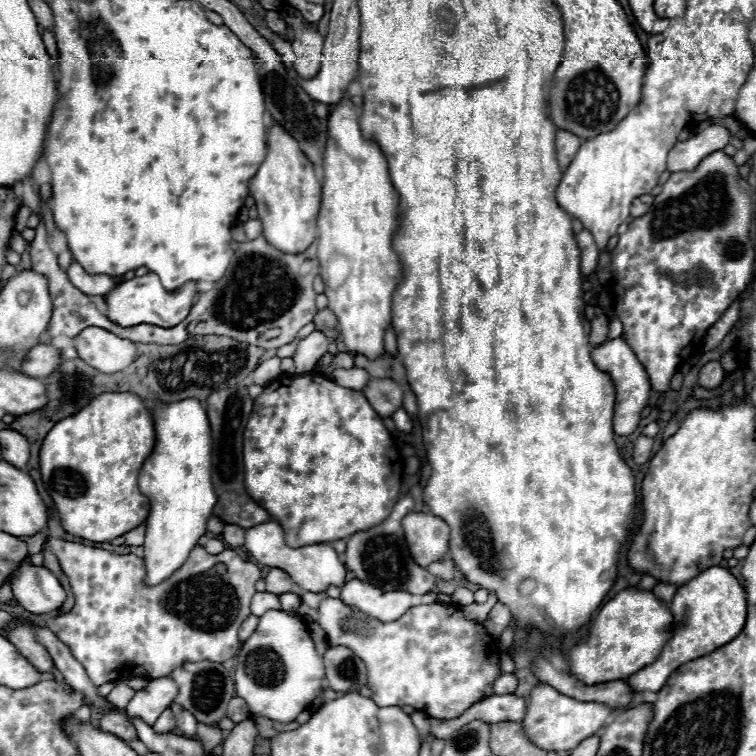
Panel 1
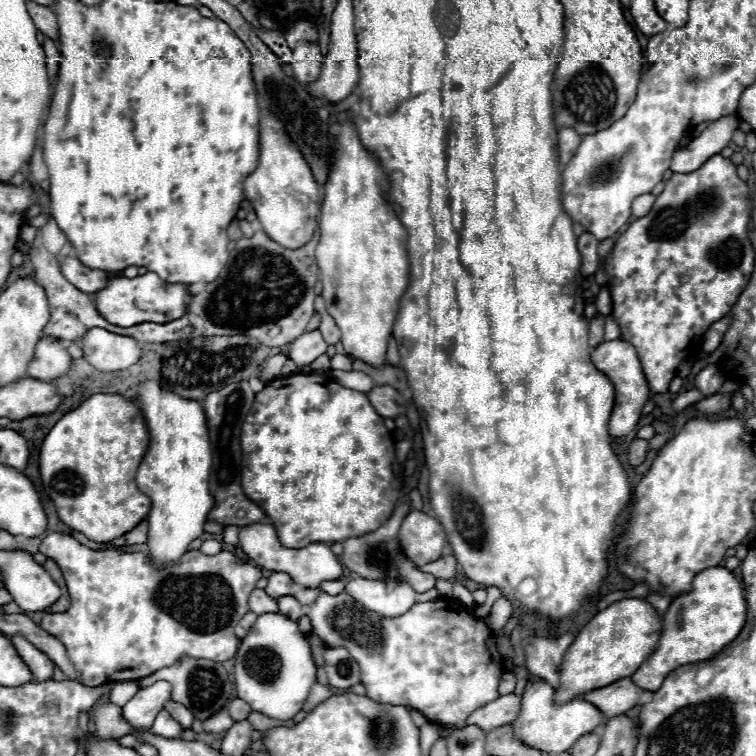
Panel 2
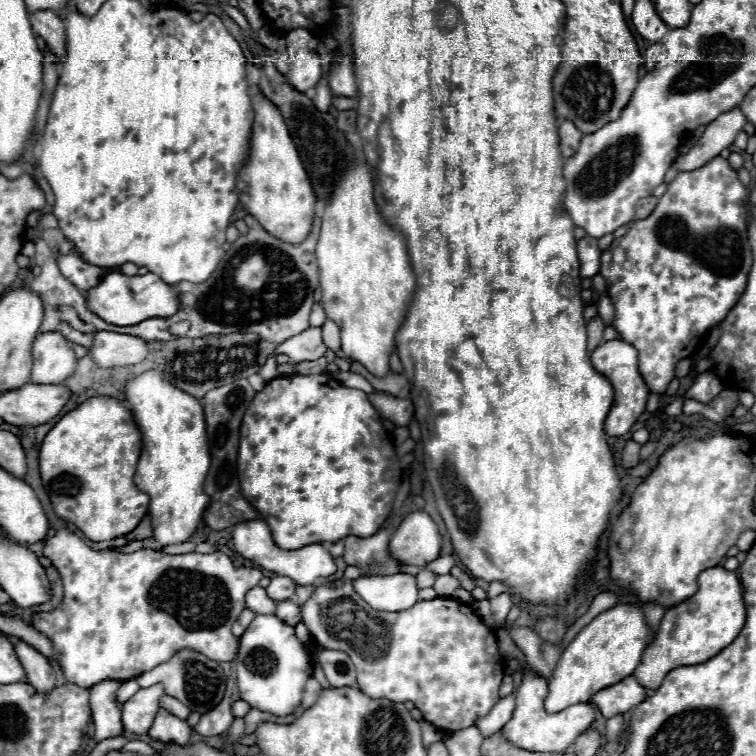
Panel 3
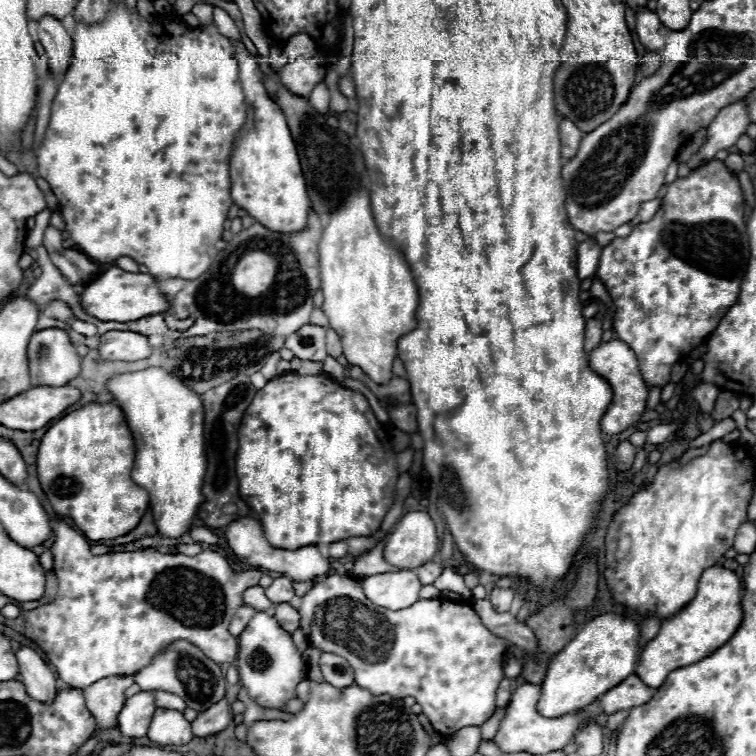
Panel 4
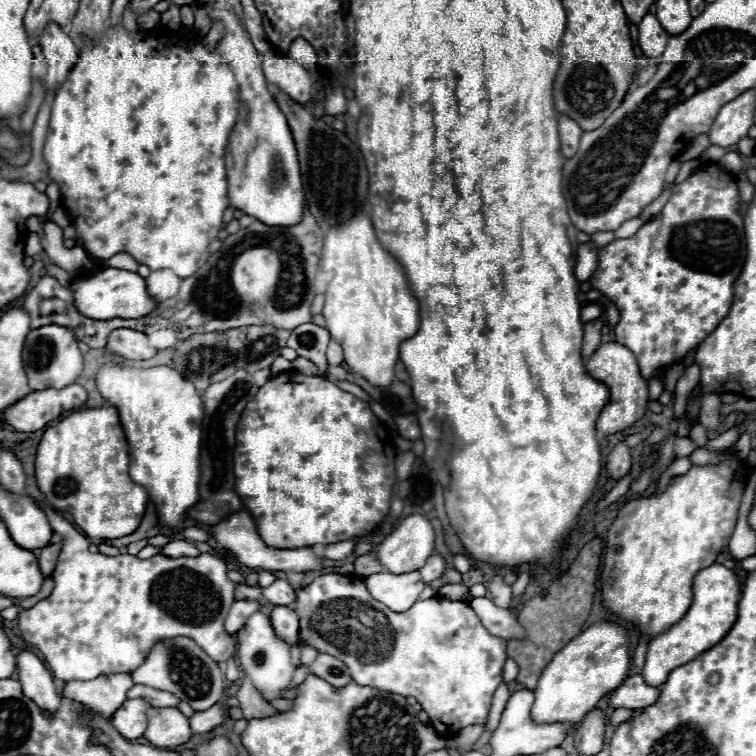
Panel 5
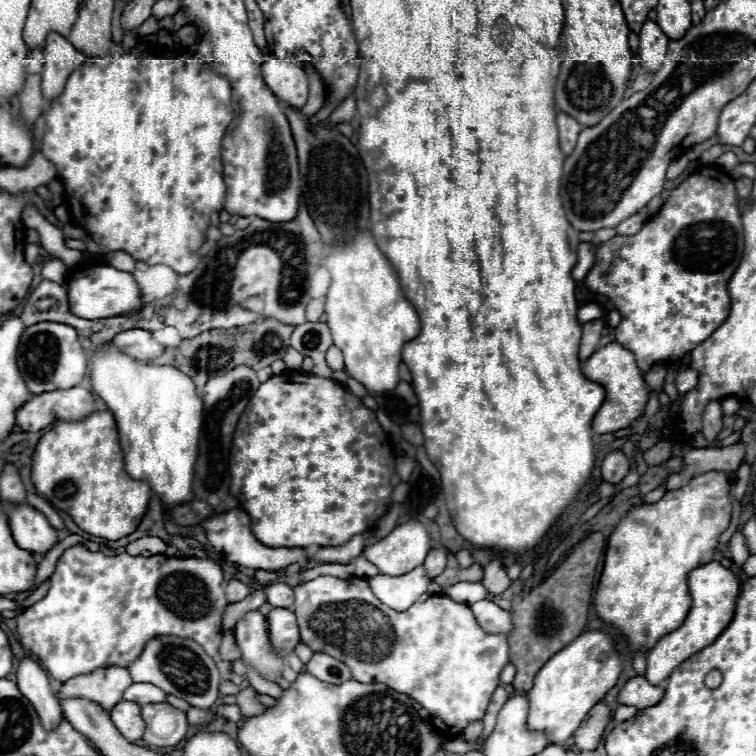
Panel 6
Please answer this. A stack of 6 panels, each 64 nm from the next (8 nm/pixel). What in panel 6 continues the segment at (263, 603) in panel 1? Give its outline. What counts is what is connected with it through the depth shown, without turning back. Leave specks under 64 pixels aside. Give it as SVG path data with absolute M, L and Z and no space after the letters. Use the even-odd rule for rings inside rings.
M230 580L228 586L226 586L226 598L228 598L230 604L244 600L250 592L252 592L252 588L246 586L246 584L242 584L242 582L238 582L238 580Z

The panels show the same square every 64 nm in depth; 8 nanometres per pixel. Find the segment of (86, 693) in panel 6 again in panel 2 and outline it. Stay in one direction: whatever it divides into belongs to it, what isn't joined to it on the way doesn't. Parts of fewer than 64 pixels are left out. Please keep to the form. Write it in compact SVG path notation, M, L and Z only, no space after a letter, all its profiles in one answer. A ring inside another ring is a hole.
M108 682L108 690L96 700L94 704L94 722L96 722L96 736L102 740L108 738L122 738L132 734L132 726L122 718L122 708L110 702L110 692L114 684Z

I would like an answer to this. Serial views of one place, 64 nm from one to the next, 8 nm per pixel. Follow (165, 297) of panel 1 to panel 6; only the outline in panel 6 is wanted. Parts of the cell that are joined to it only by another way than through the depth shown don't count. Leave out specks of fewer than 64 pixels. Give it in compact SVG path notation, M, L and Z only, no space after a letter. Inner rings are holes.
M96 266L96 268L82 268L78 272L72 272L68 282L68 306L74 316L86 318L86 320L98 320L98 318L112 318L120 314L132 314L142 308L140 290L132 278L130 272L116 270L112 266Z

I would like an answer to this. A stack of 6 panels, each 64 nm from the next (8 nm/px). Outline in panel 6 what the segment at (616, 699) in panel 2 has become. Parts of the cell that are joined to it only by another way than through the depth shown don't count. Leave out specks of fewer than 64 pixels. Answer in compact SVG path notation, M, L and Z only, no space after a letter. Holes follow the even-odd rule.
M636 676L624 684L618 694L618 702L636 708L650 708L656 706L664 696L664 686L654 686L646 678Z

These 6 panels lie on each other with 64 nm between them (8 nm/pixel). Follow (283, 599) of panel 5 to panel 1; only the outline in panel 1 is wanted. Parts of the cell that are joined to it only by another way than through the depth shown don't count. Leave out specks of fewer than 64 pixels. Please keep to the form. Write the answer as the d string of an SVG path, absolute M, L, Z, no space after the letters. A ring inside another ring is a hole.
M270 568L268 576L266 576L266 590L270 594L278 594L278 596L284 592L296 592L296 594L302 592L302 588L298 584L294 584L292 578L280 568Z

